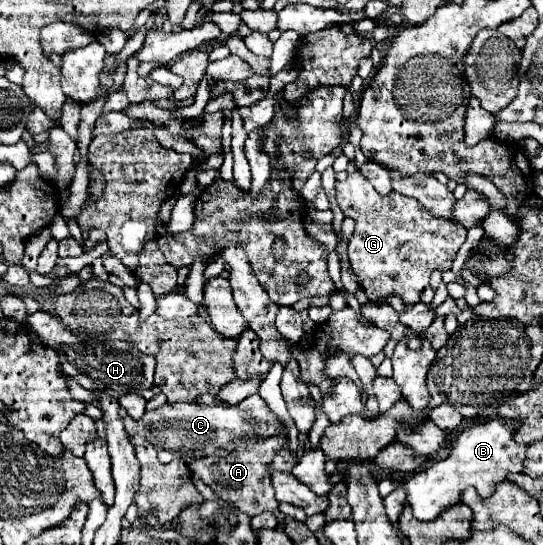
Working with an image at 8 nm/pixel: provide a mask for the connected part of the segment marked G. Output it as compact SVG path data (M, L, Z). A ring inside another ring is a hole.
M353 173L345 181L337 181L335 191L337 191L337 205L341 207L341 211L347 217L355 219L355 223L357 223L355 233L349 241L349 263L351 263L353 273L357 275L359 285L363 287L363 291L367 293L371 303L375 303L377 299L387 297L387 295L399 295L405 305L419 303L421 291L429 285L431 271L433 269L441 269L441 271L451 269L451 263L453 263L459 247L465 243L465 235L467 235L465 227L461 227L453 221L433 217L429 211L425 211L425 207L417 199L399 195L397 191L391 191L385 197L379 195L361 173Z

